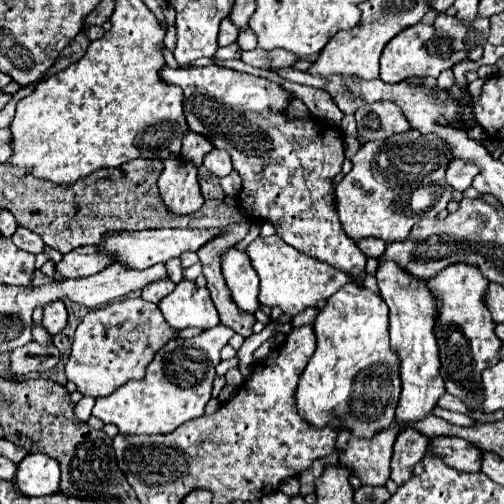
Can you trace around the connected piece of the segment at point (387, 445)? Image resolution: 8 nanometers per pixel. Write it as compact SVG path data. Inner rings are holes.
M392 424L386 430L380 430L374 438L354 438L354 446L348 446L352 434L348 428L342 428L338 434L338 456L340 462L354 470L354 476L368 486L384 486L390 478L390 458L392 444L400 428Z

